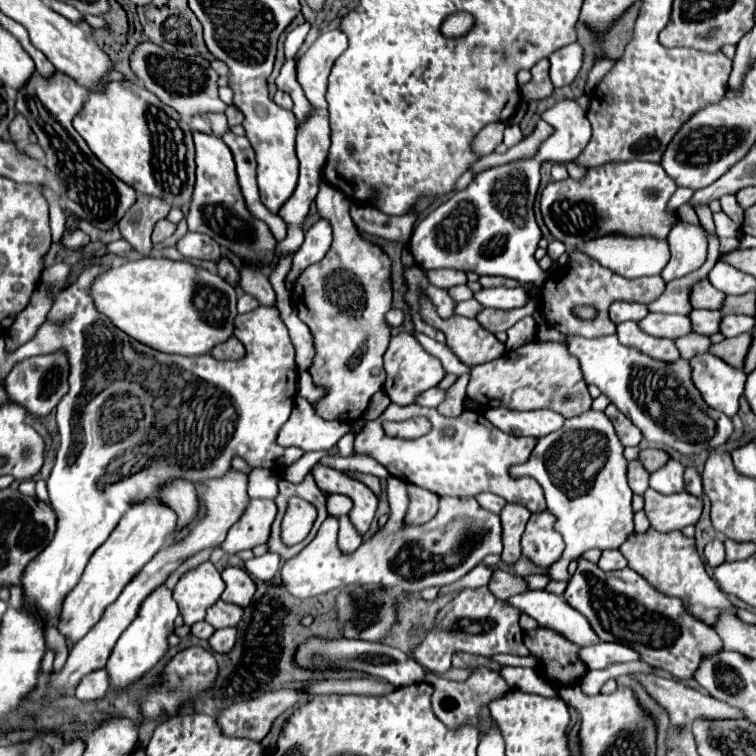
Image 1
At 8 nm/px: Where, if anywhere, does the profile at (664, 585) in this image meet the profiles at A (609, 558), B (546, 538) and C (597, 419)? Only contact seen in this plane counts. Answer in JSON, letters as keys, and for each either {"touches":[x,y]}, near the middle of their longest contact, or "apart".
{"A":{"touches":[623,556]},"B":"apart","C":{"touches":[625,540]}}

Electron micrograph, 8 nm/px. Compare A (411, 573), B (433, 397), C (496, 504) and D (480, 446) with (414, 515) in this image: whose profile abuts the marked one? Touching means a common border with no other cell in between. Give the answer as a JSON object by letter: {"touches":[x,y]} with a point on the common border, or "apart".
{"A":{"touches":[406,510]},"B":"apart","C":"apart","D":{"touches":[424,488]}}

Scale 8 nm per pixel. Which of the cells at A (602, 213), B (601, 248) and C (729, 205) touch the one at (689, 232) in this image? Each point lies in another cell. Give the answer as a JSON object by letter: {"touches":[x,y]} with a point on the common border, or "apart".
{"A":{"touches":[670,228]},"B":{"touches":[670,256]},"C":"apart"}

